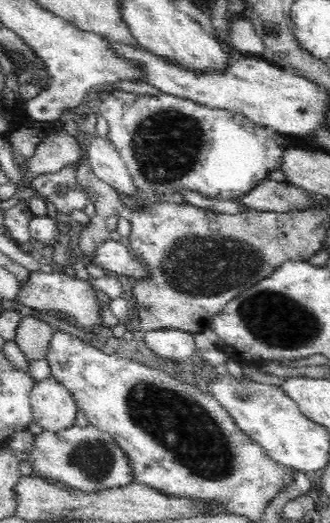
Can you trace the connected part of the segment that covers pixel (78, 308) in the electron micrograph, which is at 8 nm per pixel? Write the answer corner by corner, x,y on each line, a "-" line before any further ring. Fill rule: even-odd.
35,269
30,271
26,284
20,284
17,302
20,305
45,311
59,320
69,319
69,324
81,331
93,332
98,331
97,327
102,324
95,291
87,280
77,279
62,269
55,269
50,273

